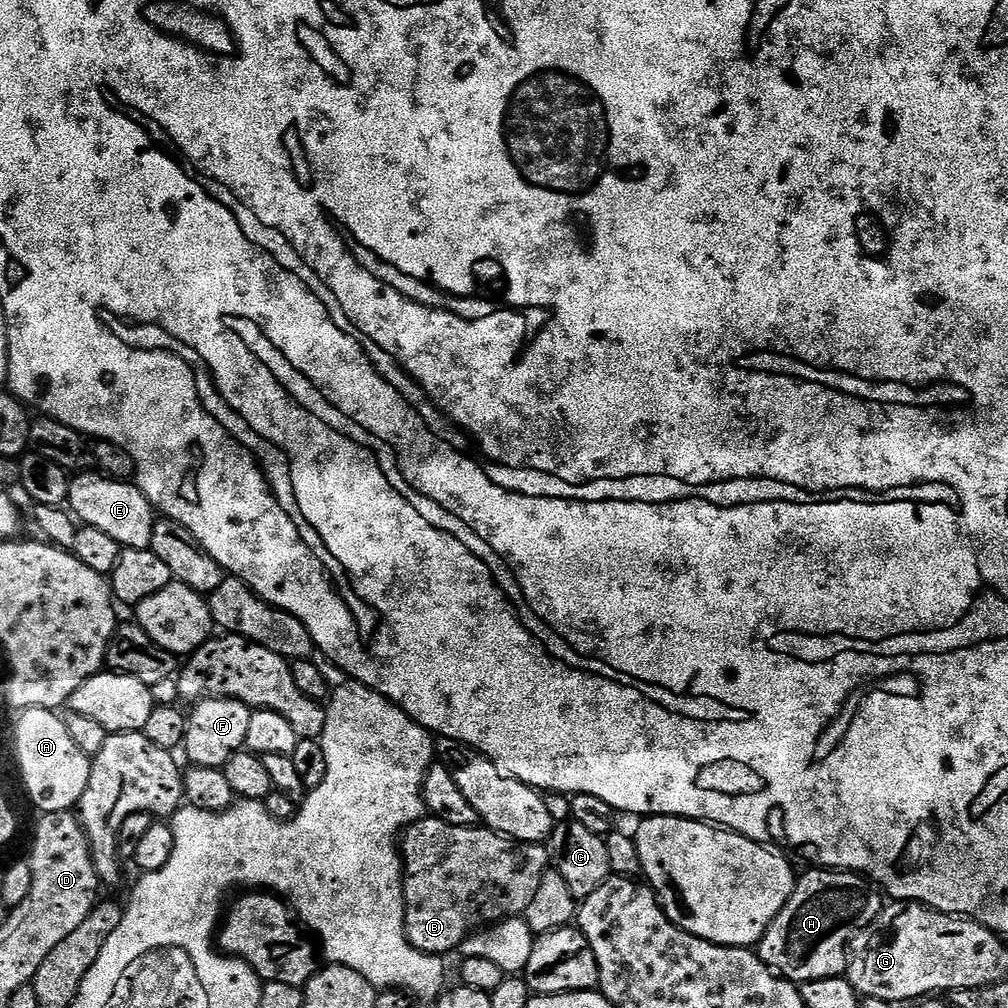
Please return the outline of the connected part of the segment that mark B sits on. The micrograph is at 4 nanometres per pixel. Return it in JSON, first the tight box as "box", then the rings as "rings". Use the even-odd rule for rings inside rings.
{"box":[402,818,550,956],"rings":[[[435,818],[417,820],[402,833],[402,859],[404,861],[404,929],[408,941],[420,952],[429,952],[432,956],[444,956],[448,952],[455,953],[463,944],[466,937],[473,932],[491,926],[499,921],[519,917],[530,906],[530,898],[534,898],[534,890],[538,882],[542,882],[544,873],[550,868],[550,853],[544,844],[524,844],[520,840],[510,840],[491,830],[481,831],[481,836],[476,834],[460,834],[457,840],[448,841],[440,836],[440,832],[447,833],[449,826],[446,822]],[[452,852],[468,868],[481,868],[488,872],[488,877],[477,888],[452,888],[447,892],[444,888],[432,884],[432,872],[436,872],[448,859]]]}

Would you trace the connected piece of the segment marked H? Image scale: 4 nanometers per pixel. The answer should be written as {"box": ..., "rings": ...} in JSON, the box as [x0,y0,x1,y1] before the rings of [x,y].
{"box":[758,868,882,986],"rings":[[[812,868],[805,872],[808,873],[805,876],[803,873],[797,879],[796,889],[790,894],[786,906],[782,906],[778,918],[774,918],[758,945],[759,958],[767,968],[800,986],[809,980],[843,977],[848,970],[848,949],[852,939],[860,929],[876,921],[882,907],[881,893],[865,877],[855,872],[831,868]]]}

